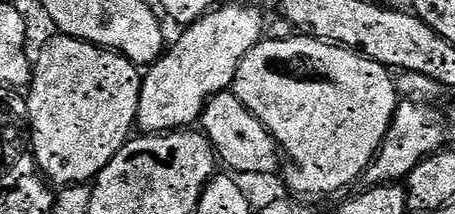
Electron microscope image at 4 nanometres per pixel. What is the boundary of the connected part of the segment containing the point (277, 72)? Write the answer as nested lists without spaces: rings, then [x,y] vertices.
[[[306,34],[291,35],[295,36],[289,37],[288,40],[270,40],[270,38],[264,38],[256,44],[253,50],[249,50],[249,54],[245,54],[245,58],[235,75],[233,91],[235,97],[270,130],[276,144],[281,149],[282,155],[286,159],[288,156],[295,163],[295,168],[291,168],[287,172],[287,184],[295,191],[292,193],[302,194],[304,197],[327,196],[330,192],[339,192],[342,188],[349,187],[354,180],[358,181],[363,173],[367,171],[371,161],[374,160],[375,153],[378,152],[381,142],[387,133],[387,127],[391,125],[391,120],[395,116],[397,84],[388,69],[384,68],[382,64],[378,64],[376,60],[370,60],[368,56],[360,56],[358,52],[352,52],[349,48],[344,48],[337,44],[328,44],[326,40],[317,40],[314,36]]]

